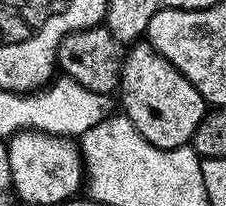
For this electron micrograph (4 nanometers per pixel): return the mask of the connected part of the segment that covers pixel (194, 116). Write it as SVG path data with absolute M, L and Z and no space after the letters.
M137 41L127 48L120 65L120 85L118 96L122 106L122 114L134 123L134 128L158 149L178 149L180 146L189 146L198 129L198 125L204 120L206 104L202 93L172 64L172 62L147 41Z

